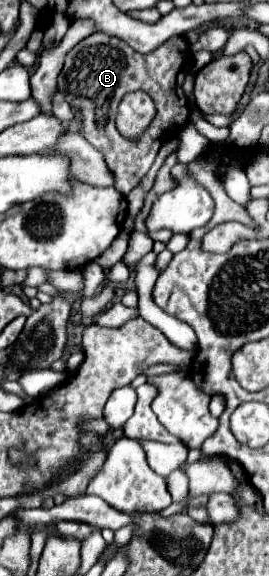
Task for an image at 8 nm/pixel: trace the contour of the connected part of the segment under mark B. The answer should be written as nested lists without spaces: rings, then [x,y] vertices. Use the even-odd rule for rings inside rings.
[[[91,34],[67,52],[57,88],[65,96],[69,106],[81,114],[83,136],[105,156],[111,174],[115,174],[115,188],[121,194],[127,196],[141,182],[141,178],[149,172],[163,142],[177,136],[187,124],[189,106],[181,86],[189,68],[191,50],[187,38],[181,36],[169,38],[149,54],[139,54],[119,38],[107,34]],[[135,90],[143,90],[153,98],[157,114],[139,140],[129,140],[117,130],[115,118],[117,106],[123,96]]]

